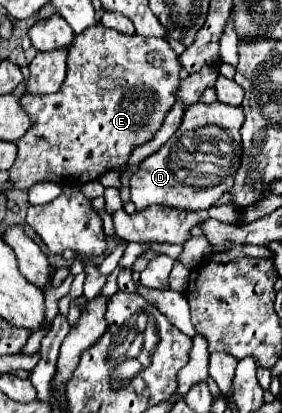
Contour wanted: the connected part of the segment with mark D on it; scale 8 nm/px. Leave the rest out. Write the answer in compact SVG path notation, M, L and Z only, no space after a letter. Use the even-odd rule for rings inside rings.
M196 103L190 105L184 113L182 125L178 131L162 145L160 151L152 153L140 163L140 169L130 179L130 201L136 205L136 211L142 211L150 205L166 205L166 207L178 207L178 209L210 209L214 201L218 201L230 187L236 175L236 169L240 165L240 125L244 123L242 107L224 105L224 103ZM202 129L224 129L224 137L208 137Z

